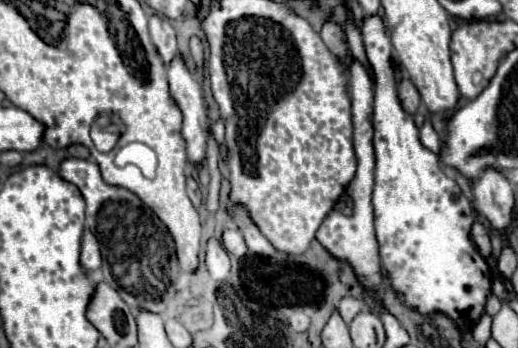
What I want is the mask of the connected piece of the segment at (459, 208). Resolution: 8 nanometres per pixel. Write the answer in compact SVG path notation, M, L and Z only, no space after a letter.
M367 16L365 22L363 22L363 30L361 32L363 32L363 44L365 44L367 58L369 58L371 66L373 66L373 70L375 70L375 110L373 110L373 128L375 128L375 136L373 136L373 148L375 148L375 188L373 188L373 210L375 210L375 234L377 234L377 242L379 242L379 256L381 256L383 268L389 274L391 288L395 290L395 294L401 298L401 302L407 308L413 308L413 310L417 310L419 314L425 314L425 316L435 314L435 312L441 312L441 314L449 316L457 324L457 328L461 332L471 332L473 326L479 322L481 314L485 312L485 304L487 304L487 298L491 294L491 268L489 268L489 264L485 262L485 258L479 254L477 246L471 240L471 226L475 222L471 204L469 204L467 196L461 192L461 188L457 186L457 182L445 176L445 172L439 166L439 156L433 154L431 150L427 150L419 142L419 130L417 130L413 118L409 114L405 114L405 110L399 104L397 84L395 84L395 78L393 78L395 76L395 68L393 68L393 46L391 46L391 38L389 38L389 32L387 32L387 26L385 26L383 18L381 16Z

